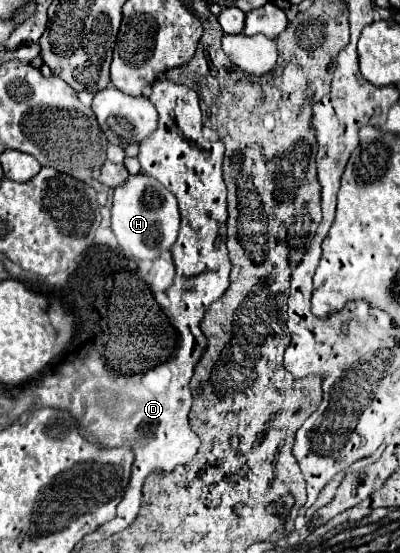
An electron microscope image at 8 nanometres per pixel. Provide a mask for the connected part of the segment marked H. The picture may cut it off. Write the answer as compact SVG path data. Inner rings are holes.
M148 174L128 176L124 184L114 188L112 198L112 230L118 238L120 248L130 258L154 260L162 252L170 250L178 238L180 210L176 196L166 190L156 178Z

